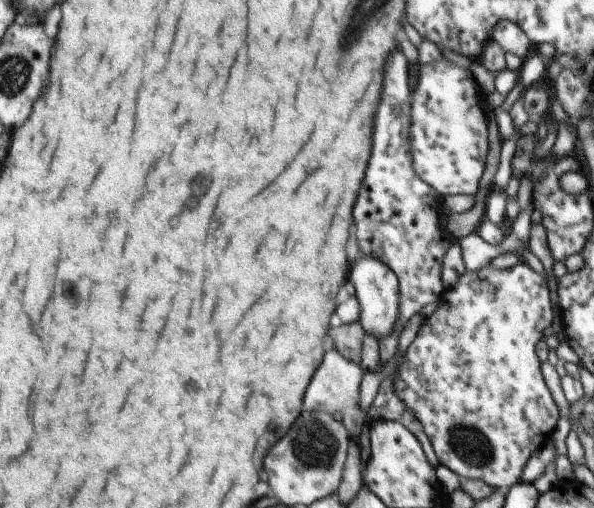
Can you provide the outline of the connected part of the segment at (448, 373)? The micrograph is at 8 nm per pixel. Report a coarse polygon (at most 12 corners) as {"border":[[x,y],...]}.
{"border":[[469,271],[395,379],[441,463],[508,491],[559,409],[546,279]]}

